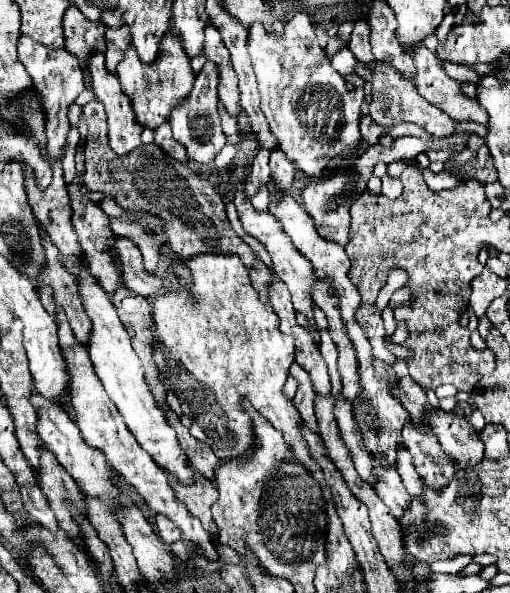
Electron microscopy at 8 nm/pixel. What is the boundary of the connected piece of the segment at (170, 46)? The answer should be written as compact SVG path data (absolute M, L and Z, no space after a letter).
M173 27L163 37L161 55L157 57L155 63L149 63L149 65L141 63L141 59L137 57L137 51L133 47L127 49L123 61L117 67L117 77L121 81L121 89L125 91L129 101L133 103L133 113L135 113L137 123L155 129L161 123L169 121L173 107L181 105L181 99L185 99L185 95L189 95L189 91L193 87L195 75L191 71L189 61L191 59L185 55L185 51L181 47L181 39L177 35L177 29L173 29Z

